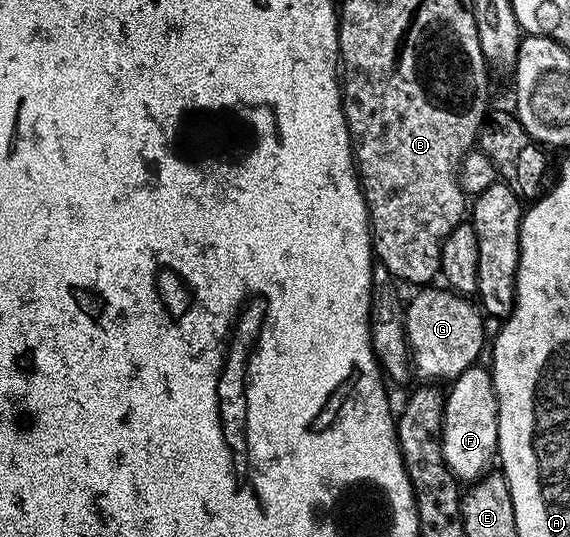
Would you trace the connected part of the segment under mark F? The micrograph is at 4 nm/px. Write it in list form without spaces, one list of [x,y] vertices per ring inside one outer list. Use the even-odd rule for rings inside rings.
[[[482,365],[465,369],[452,387],[455,388],[446,392],[443,402],[443,460],[460,484],[470,485],[483,478],[499,449],[499,397],[495,394],[490,370]]]

